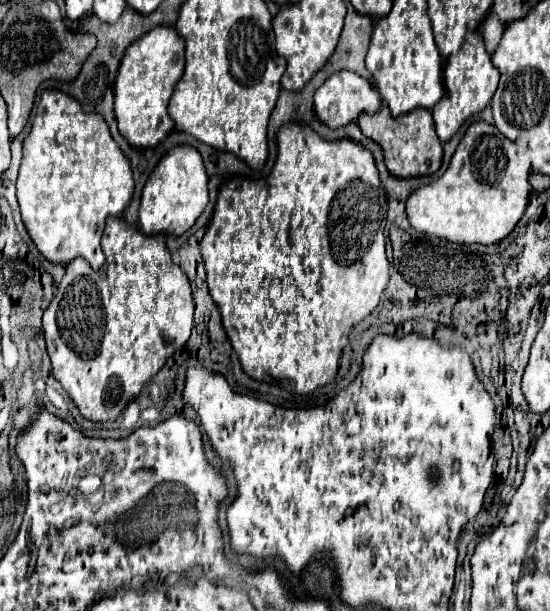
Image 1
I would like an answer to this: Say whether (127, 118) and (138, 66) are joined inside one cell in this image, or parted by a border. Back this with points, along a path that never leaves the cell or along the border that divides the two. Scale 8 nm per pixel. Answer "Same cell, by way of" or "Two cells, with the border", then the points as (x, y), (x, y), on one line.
Same cell, by way of (122, 91)

